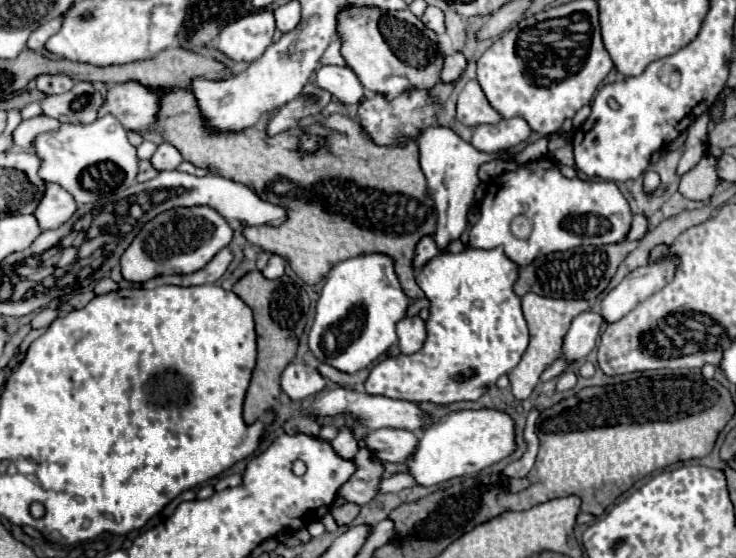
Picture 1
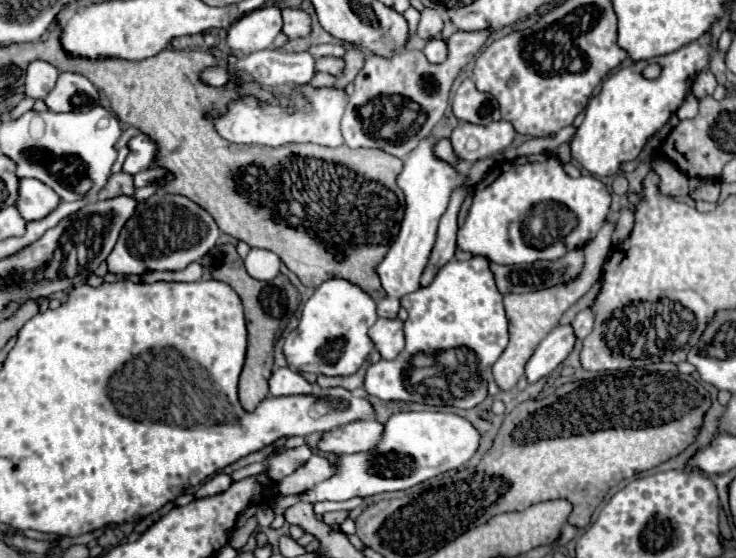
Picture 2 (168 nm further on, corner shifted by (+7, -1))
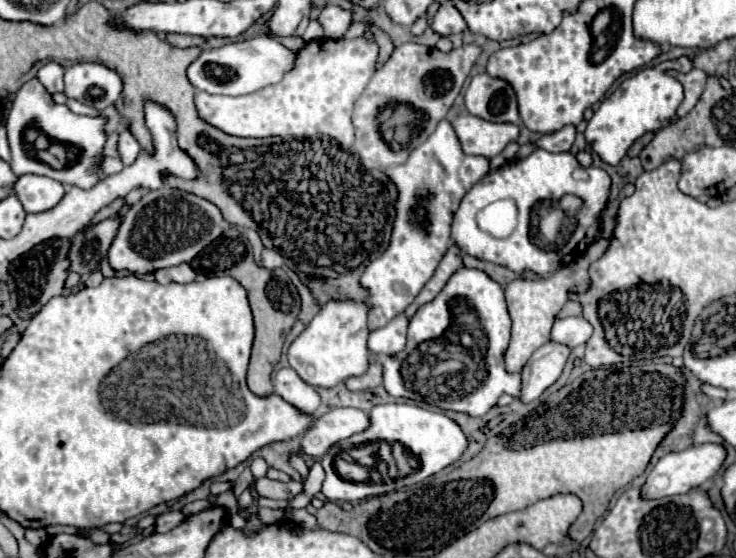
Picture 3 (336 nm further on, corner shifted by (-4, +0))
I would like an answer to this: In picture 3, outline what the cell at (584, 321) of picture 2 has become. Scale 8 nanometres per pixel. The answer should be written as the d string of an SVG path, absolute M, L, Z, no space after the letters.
M565 317L565 319L555 319L551 329L551 341L573 349L585 343L591 337L591 333L593 329L583 317Z

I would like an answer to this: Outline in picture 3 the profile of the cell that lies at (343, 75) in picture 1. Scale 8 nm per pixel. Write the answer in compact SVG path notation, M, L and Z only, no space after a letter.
M255 37L249 41L237 41L223 45L219 49L203 51L189 67L187 79L193 87L213 95L245 95L259 91L267 85L279 83L283 73L291 69L295 61L295 53L285 49L279 41L271 37Z

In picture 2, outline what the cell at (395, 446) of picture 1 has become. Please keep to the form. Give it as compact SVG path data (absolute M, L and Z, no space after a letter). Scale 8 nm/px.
M366 418L364 422L352 422L348 426L326 432L318 448L322 452L334 452L334 454L372 452L382 440L382 434L384 434L384 424L374 418Z

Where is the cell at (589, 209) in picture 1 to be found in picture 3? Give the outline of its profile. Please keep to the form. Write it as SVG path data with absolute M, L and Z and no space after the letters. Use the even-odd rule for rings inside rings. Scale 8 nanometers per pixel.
M537 149L527 159L513 159L509 163L505 163L503 167L487 173L481 181L477 181L465 193L465 197L453 217L451 241L463 253L483 259L483 261L491 261L501 267L507 267L517 275L521 275L525 269L533 271L537 275L553 273L559 267L569 265L573 259L581 257L585 253L587 245L591 245L591 241L595 241L597 219L599 219L599 213L603 211L603 205L607 203L609 187L611 187L611 179L603 169L587 167L587 171L585 171L571 151L549 153L545 149ZM575 169L577 169L577 177L575 177ZM565 195L579 197L583 201L583 205L575 211L573 217L565 217L571 221L563 219L563 223L555 235L555 241L551 241L545 237L545 233L539 231L539 217L541 217L541 213L545 213L545 207L549 203L559 203L561 197L565 197ZM505 197L511 197L517 201L519 225L509 239L499 241L479 229L479 225L475 223L475 215L485 205L505 199Z

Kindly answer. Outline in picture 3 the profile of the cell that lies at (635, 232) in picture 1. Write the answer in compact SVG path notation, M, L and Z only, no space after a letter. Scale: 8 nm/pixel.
M609 239L593 241L577 261L573 261L571 265L565 265L563 269L557 269L549 277L543 277L543 279L519 277L519 279L513 279L503 289L505 299L507 299L507 307L509 307L509 315L513 321L511 343L505 351L505 365L507 365L509 373L519 373L523 369L523 365L527 363L527 359L531 357L531 353L549 341L549 333L551 333L551 325L555 321L555 315L561 311L561 307L569 299L567 293L571 289L587 289L587 269L593 261L597 261L605 253L607 245L609 245Z

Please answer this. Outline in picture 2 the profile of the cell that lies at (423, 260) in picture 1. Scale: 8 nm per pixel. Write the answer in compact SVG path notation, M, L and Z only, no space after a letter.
M424 138L424 142L420 142L420 146L416 146L416 150L412 150L412 154L404 160L404 170L398 174L396 180L406 196L406 212L404 212L404 222L400 226L400 234L392 244L392 248L388 250L384 262L380 262L380 270L378 270L382 286L388 294L388 298L378 302L380 318L390 318L390 320L396 318L400 310L400 298L420 288L420 276L432 252L440 216L446 212L450 194L458 186L456 170L446 162L434 158L432 144L434 144L432 138Z

